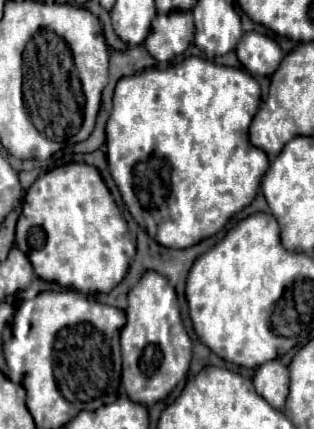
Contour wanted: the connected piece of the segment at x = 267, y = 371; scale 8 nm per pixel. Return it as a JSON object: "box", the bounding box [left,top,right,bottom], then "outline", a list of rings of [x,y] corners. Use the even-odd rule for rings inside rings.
{"box":[253,359,289,409],"outline":[[[277,359],[257,367],[253,385],[257,393],[275,409],[283,409],[289,395],[289,369]]]}

